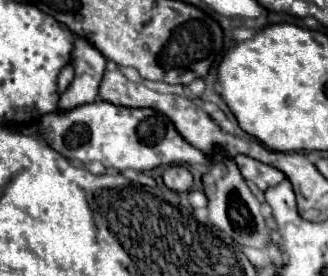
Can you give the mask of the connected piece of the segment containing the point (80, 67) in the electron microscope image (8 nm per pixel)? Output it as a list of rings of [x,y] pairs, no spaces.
[[[75,38],[71,66],[75,68],[75,78],[69,84],[69,88],[61,94],[61,110],[69,110],[79,104],[93,102],[97,98],[99,84],[105,74],[105,56],[89,40]]]

